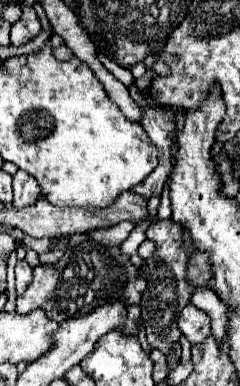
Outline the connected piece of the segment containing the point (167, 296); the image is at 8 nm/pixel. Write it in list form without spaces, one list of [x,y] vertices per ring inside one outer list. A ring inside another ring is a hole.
[[[153,220],[151,226],[147,228],[147,238],[155,242],[155,254],[145,260],[147,290],[143,292],[139,306],[143,310],[143,326],[147,332],[147,342],[151,344],[151,348],[157,348],[167,356],[167,366],[169,370],[173,370],[179,364],[179,358],[175,356],[175,344],[181,338],[177,318],[181,310],[189,304],[189,298],[197,288],[191,286],[185,276],[189,256],[185,254],[183,248],[183,234],[179,224],[175,224],[173,220]]]

